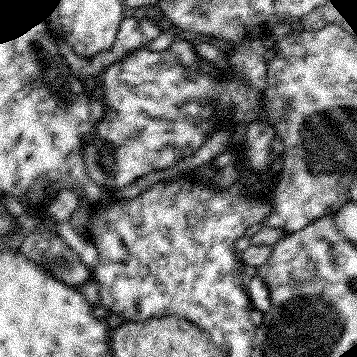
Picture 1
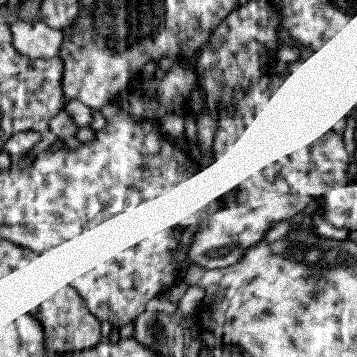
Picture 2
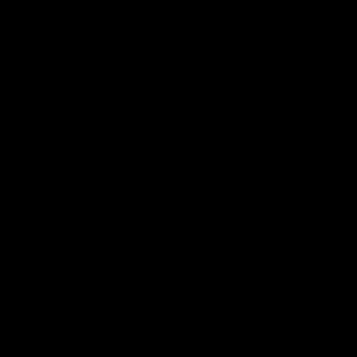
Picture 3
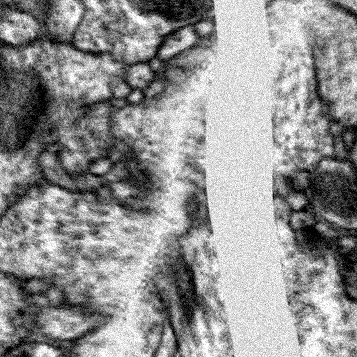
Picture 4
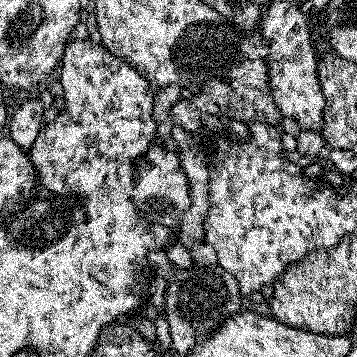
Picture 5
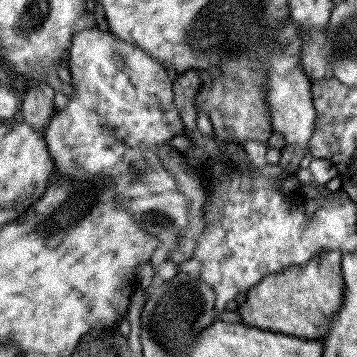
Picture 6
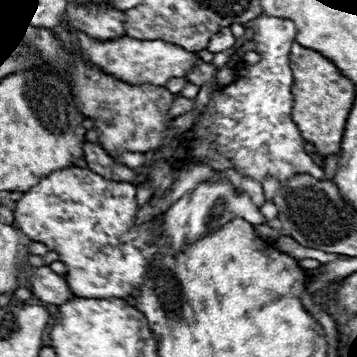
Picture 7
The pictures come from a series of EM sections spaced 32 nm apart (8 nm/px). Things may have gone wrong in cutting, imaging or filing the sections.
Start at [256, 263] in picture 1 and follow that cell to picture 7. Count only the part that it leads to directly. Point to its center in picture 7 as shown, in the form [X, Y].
[206, 75]

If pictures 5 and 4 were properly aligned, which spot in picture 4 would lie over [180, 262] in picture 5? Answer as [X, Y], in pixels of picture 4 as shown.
[303, 202]

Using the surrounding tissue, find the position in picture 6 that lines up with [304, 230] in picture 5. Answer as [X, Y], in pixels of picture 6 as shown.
[281, 247]

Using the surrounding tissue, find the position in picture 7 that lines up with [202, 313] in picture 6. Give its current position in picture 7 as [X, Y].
[322, 192]

